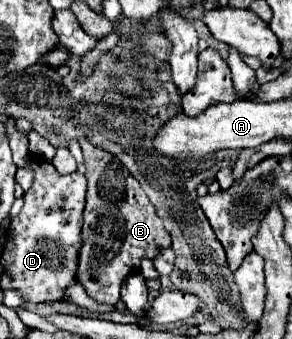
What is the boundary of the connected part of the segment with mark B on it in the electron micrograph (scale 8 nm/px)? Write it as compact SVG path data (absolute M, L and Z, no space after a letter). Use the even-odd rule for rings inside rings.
M86 139L80 141L80 147L84 151L88 195L76 279L94 301L116 305L120 301L120 287L128 275L140 271L142 259L154 261L164 247L170 247L170 235L164 231L164 221L156 215L138 179L116 157L90 145Z

